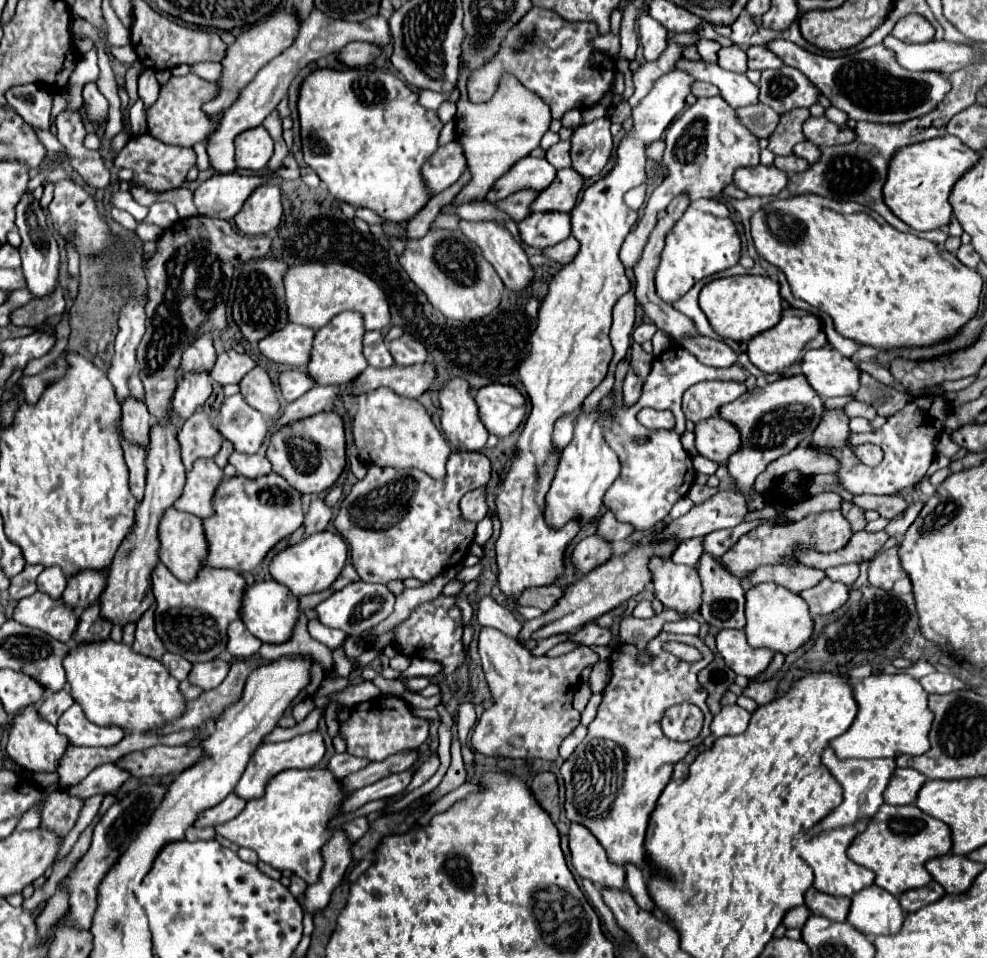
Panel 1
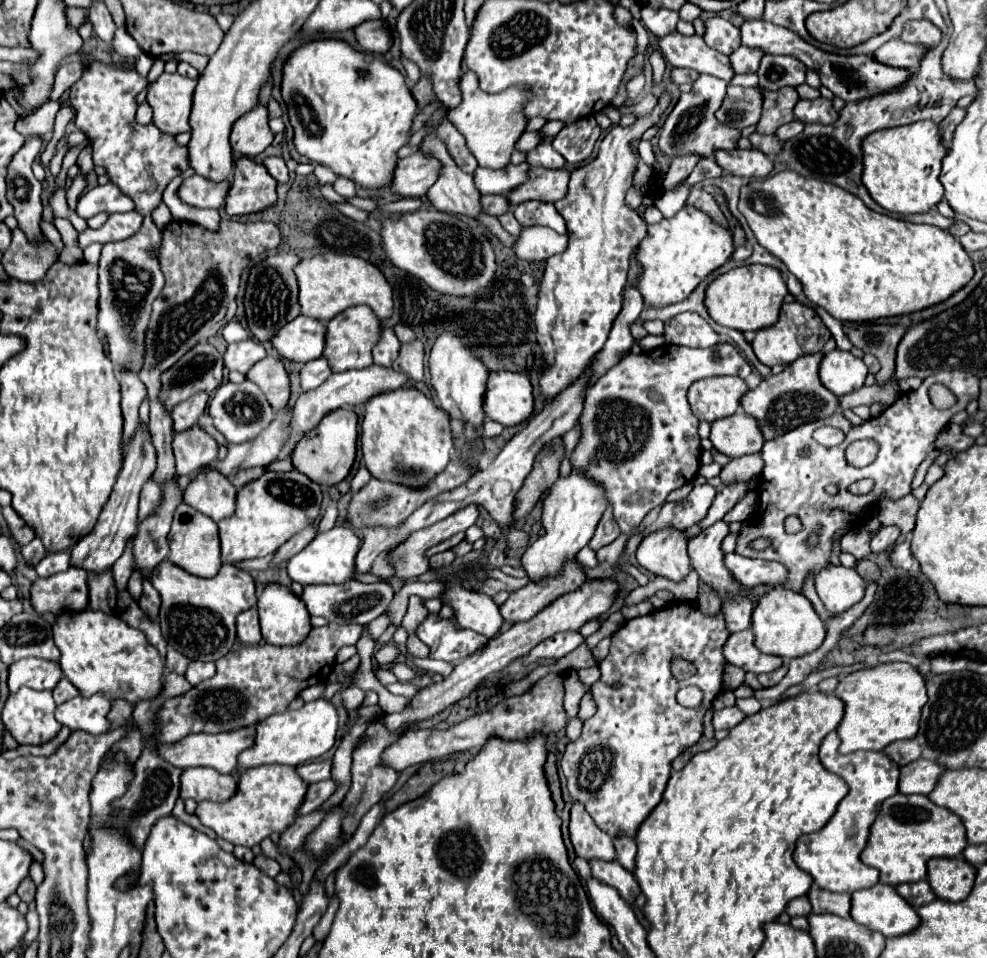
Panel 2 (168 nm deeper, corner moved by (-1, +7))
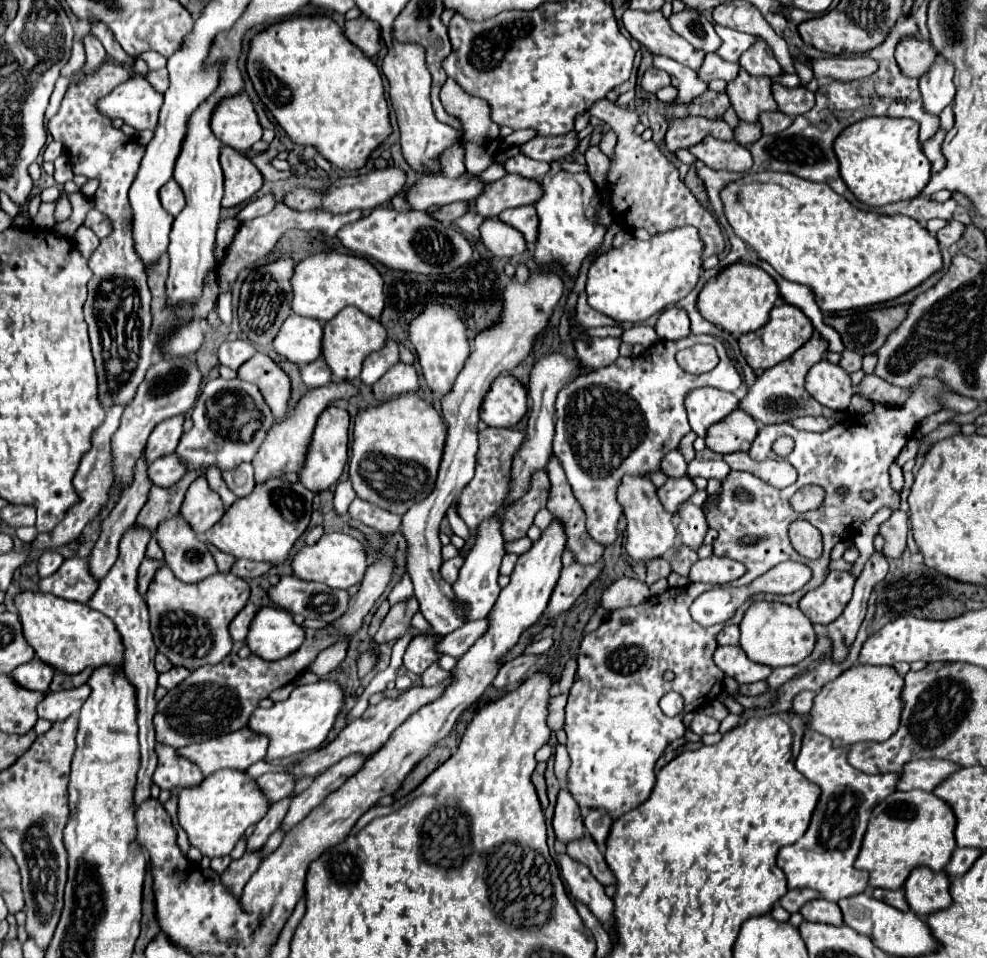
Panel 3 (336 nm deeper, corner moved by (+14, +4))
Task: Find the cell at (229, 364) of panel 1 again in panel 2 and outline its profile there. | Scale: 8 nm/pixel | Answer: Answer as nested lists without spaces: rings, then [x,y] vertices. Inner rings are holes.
[[[248,338],[242,342],[228,344],[228,350],[224,354],[224,364],[228,366],[228,370],[238,370],[238,372],[246,374],[264,356],[266,356],[264,346],[258,344],[256,340]]]

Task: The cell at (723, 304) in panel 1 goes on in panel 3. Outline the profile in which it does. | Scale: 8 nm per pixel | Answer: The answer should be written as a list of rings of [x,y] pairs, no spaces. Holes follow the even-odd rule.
[[[733,263],[705,283],[705,287],[699,293],[697,307],[699,307],[699,313],[709,323],[725,329],[733,337],[739,337],[743,333],[757,331],[769,321],[769,311],[777,295],[779,295],[777,283],[763,269],[751,263]]]

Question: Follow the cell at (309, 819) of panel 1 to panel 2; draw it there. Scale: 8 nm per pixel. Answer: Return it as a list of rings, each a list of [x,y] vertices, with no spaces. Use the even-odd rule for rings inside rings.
[[[260,766],[260,768],[248,768],[248,772],[240,772],[236,796],[224,804],[212,804],[212,802],[198,802],[196,812],[198,820],[212,828],[220,838],[226,842],[232,842],[234,846],[256,846],[272,832],[284,832],[292,822],[298,806],[304,800],[306,784],[296,776],[292,766]]]

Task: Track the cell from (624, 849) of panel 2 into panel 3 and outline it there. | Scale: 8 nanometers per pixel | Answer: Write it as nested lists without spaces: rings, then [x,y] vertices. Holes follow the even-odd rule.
[[[585,811],[585,827],[601,851],[605,849],[605,841],[609,837],[611,823],[613,819],[605,815],[605,811]]]

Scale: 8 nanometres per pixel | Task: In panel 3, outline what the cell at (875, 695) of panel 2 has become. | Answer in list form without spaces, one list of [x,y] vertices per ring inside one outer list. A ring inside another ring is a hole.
[[[853,665],[817,693],[809,727],[829,737],[833,747],[851,747],[859,741],[887,741],[899,729],[903,685],[903,679],[889,665]]]

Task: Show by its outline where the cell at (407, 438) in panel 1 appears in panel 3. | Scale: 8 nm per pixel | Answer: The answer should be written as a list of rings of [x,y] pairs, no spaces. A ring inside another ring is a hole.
[[[415,393],[399,395],[377,407],[359,411],[349,461],[349,479],[357,497],[369,499],[377,507],[397,515],[403,515],[413,503],[423,501],[435,485],[445,431],[441,415]]]

